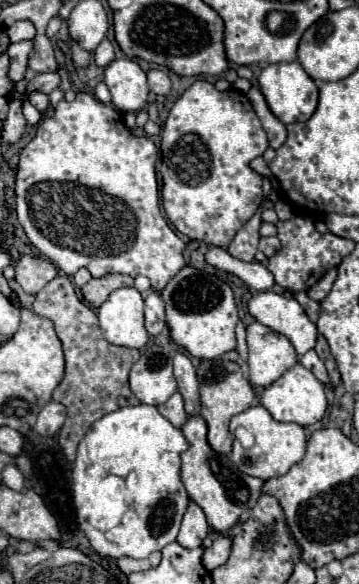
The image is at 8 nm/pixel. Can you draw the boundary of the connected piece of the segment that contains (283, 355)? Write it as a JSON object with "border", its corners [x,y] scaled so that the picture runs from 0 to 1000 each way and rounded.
{"border":[[[702,550],[685,560],[685,587],[691,646],[702,659],[747,663],[830,618],[813,587],[786,570],[769,570],[719,550]]]}

